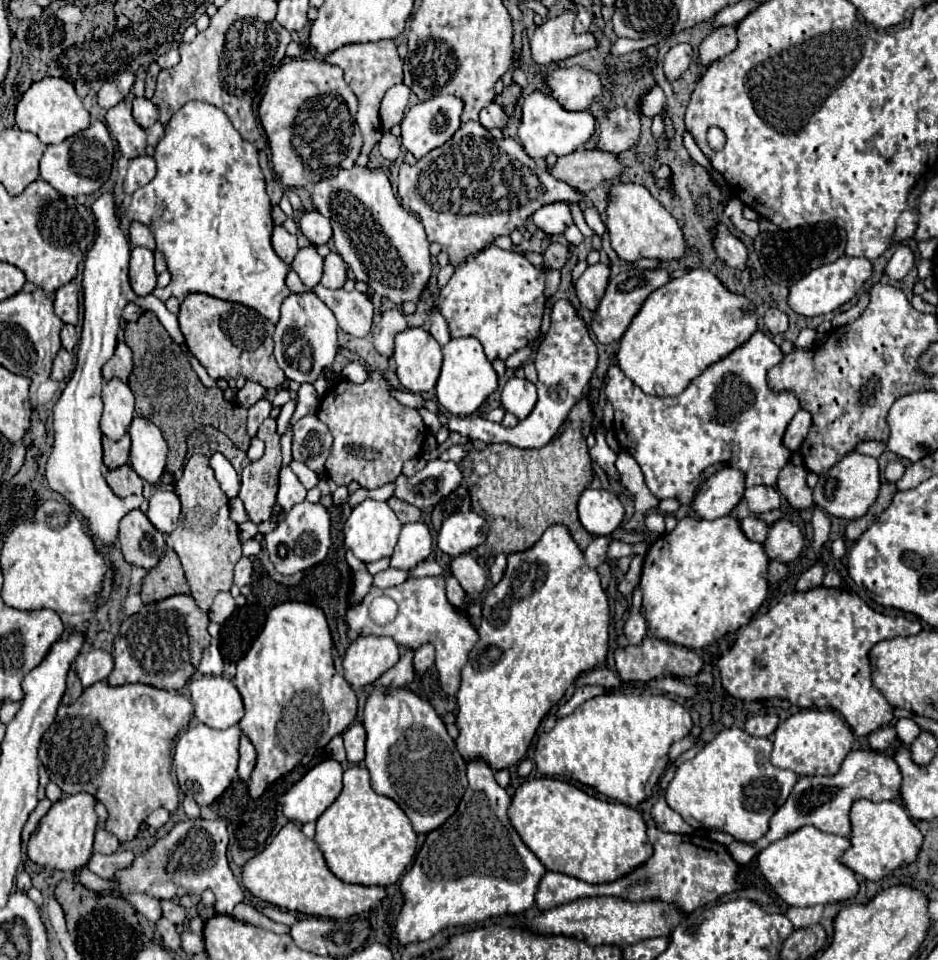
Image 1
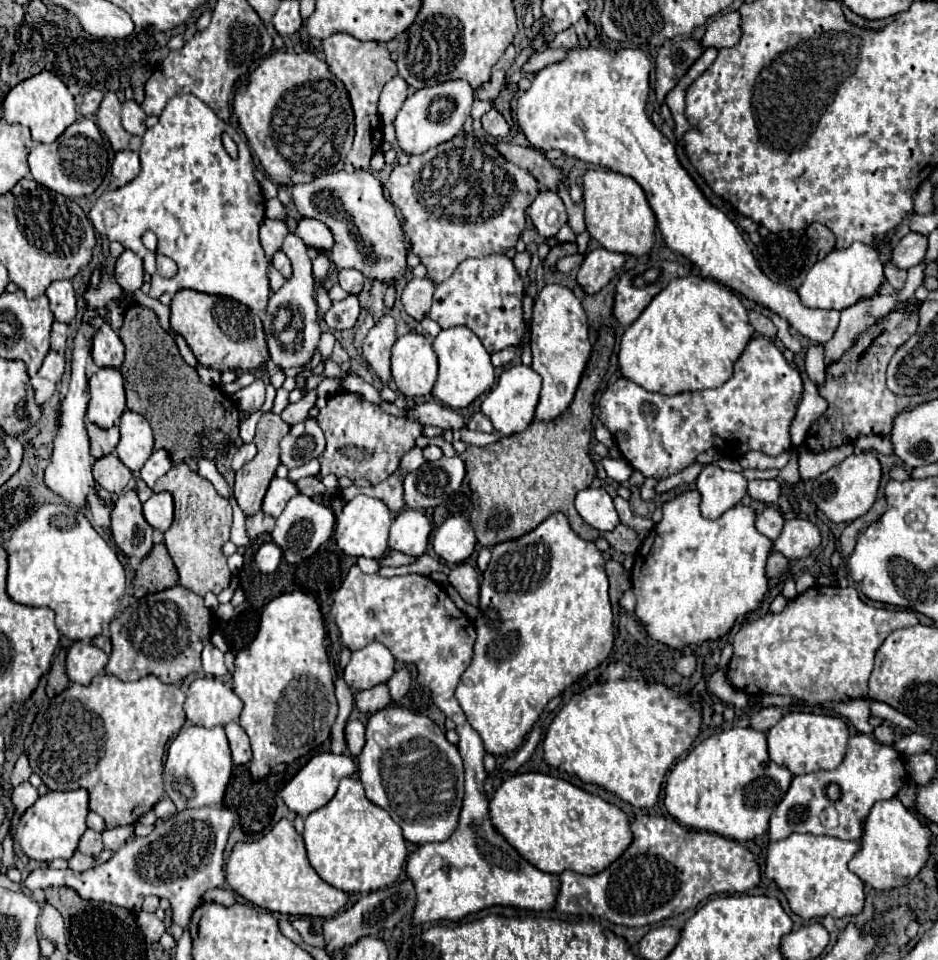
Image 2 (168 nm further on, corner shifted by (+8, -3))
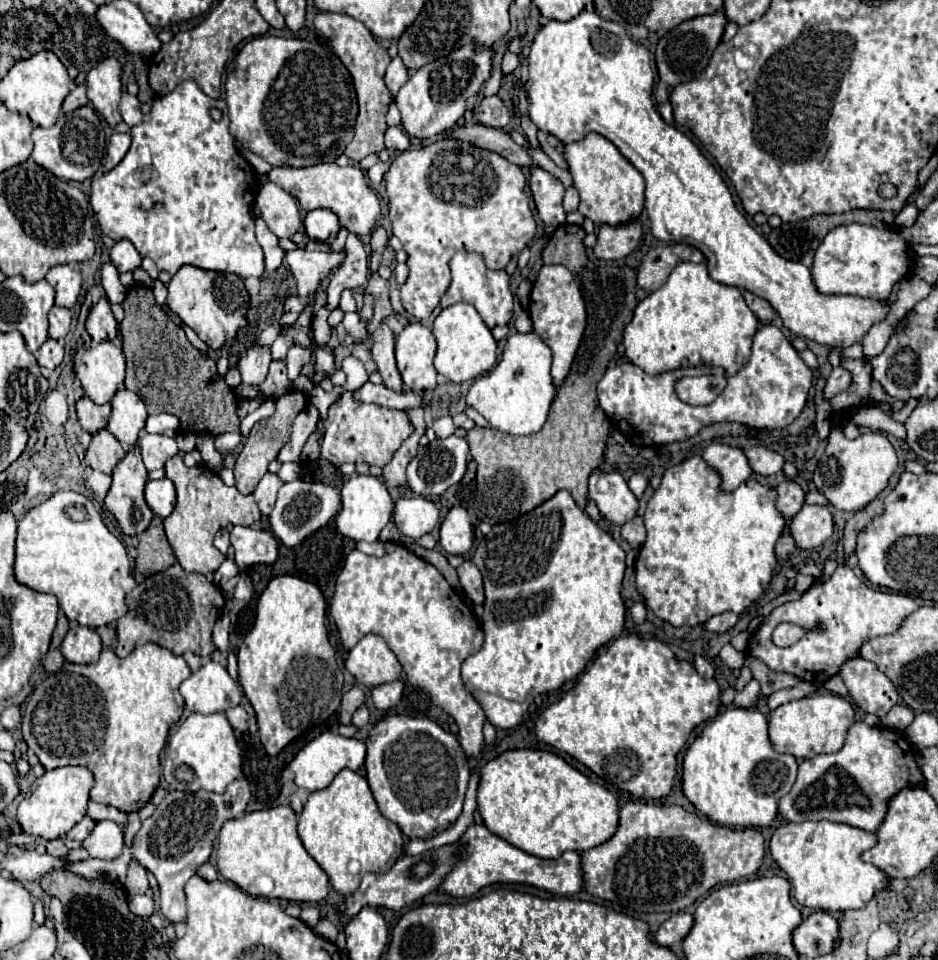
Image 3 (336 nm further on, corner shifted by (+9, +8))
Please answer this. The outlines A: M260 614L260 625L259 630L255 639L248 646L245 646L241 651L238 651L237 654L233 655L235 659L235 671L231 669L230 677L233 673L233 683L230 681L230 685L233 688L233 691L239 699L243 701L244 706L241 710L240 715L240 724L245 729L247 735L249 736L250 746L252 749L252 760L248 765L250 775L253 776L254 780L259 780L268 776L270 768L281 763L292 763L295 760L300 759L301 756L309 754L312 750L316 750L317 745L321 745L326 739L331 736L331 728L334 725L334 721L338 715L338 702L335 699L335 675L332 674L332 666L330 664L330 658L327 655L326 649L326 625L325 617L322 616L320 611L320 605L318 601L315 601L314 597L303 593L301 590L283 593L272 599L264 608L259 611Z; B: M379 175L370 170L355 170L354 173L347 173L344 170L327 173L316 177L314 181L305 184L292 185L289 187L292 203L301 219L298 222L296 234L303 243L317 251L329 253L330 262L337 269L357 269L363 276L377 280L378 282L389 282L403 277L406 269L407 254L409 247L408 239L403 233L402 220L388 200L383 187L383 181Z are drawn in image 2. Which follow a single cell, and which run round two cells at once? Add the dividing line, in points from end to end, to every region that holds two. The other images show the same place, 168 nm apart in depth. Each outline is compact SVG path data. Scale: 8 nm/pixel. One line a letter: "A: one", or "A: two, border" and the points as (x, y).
A: one
B: two, border (301, 218), (316, 218), (328, 227), (333, 238), (329, 252)

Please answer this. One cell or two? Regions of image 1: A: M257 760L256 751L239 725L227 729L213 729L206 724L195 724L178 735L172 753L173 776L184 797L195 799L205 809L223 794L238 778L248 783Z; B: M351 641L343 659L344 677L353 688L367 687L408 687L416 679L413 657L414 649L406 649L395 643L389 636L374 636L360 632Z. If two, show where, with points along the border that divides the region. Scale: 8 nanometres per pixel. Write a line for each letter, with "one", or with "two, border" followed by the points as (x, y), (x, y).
A: two, border (241, 732), (238, 748), (239, 759), (236, 770), (237, 777)
B: two, border (402, 650), (395, 663), (373, 685)

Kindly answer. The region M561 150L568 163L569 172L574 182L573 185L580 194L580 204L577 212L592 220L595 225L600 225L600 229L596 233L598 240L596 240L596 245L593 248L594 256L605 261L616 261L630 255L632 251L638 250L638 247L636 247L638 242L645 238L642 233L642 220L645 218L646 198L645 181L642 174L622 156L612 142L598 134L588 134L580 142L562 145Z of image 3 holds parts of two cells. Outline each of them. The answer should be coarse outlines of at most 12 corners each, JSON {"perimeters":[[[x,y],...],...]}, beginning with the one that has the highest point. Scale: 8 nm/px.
{"perimeters":[[[598,134],[561,146],[595,225],[645,216],[642,174]],[[642,221],[599,226],[594,256],[621,260],[644,240]]]}

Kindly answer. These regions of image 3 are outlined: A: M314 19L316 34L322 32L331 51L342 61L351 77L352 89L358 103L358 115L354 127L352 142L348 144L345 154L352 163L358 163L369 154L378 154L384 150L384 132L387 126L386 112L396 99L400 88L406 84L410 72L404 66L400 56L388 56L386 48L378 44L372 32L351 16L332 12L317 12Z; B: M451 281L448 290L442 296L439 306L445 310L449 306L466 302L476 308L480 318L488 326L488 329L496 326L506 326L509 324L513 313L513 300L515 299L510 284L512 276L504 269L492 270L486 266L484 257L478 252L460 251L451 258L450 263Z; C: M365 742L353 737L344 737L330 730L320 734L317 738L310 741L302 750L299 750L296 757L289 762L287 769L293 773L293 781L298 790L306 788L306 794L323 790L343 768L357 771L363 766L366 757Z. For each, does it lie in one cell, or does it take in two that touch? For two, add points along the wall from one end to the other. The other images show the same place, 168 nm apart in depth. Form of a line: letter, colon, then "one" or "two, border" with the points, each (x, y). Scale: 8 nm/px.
A: two, border (391, 59), (384, 71), (383, 82), (392, 100)
B: one
C: one

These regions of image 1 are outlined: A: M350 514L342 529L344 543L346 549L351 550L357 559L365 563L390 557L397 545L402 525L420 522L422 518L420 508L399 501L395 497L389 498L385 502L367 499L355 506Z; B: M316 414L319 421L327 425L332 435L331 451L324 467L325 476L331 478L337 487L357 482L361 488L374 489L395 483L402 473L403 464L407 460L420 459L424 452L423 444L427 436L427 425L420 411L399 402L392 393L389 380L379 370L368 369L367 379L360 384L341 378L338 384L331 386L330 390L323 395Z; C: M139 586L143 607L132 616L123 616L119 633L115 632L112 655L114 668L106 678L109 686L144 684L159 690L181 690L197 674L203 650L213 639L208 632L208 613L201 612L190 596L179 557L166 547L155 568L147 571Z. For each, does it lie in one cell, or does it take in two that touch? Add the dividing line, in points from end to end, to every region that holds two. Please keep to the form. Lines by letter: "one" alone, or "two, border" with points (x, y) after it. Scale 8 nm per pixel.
A: two, border (386, 500), (386, 503), (402, 524)
B: one
C: two, border (189, 595), (179, 593), (144, 605)

